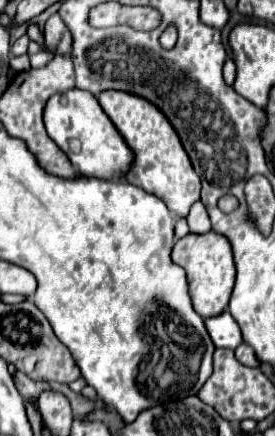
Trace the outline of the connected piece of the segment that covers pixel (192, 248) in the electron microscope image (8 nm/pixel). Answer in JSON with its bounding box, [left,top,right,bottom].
[171,232,235,318]

